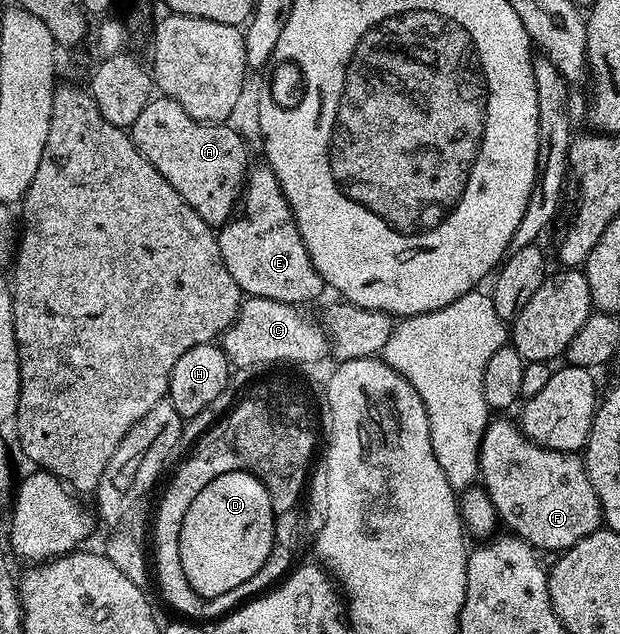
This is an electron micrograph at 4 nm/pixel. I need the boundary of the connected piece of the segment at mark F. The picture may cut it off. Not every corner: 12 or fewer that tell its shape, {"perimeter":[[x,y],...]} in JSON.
{"perimeter":[[491,420],[480,485],[539,551],[603,528],[578,453]]}

